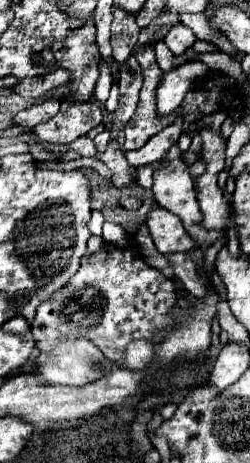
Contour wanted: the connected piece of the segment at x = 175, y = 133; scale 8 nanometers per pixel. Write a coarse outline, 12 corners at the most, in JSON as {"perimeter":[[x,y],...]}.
{"perimeter":[[182,121],[156,134],[139,150],[126,151],[132,167],[163,158],[182,134]]}

